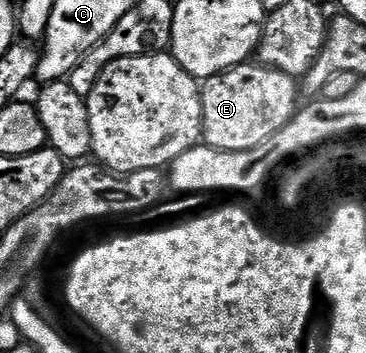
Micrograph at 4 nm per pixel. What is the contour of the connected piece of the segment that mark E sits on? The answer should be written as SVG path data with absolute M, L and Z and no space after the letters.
M246 61L204 80L201 87L204 146L220 151L246 151L275 137L299 110L297 83L294 76L266 67L260 61Z

